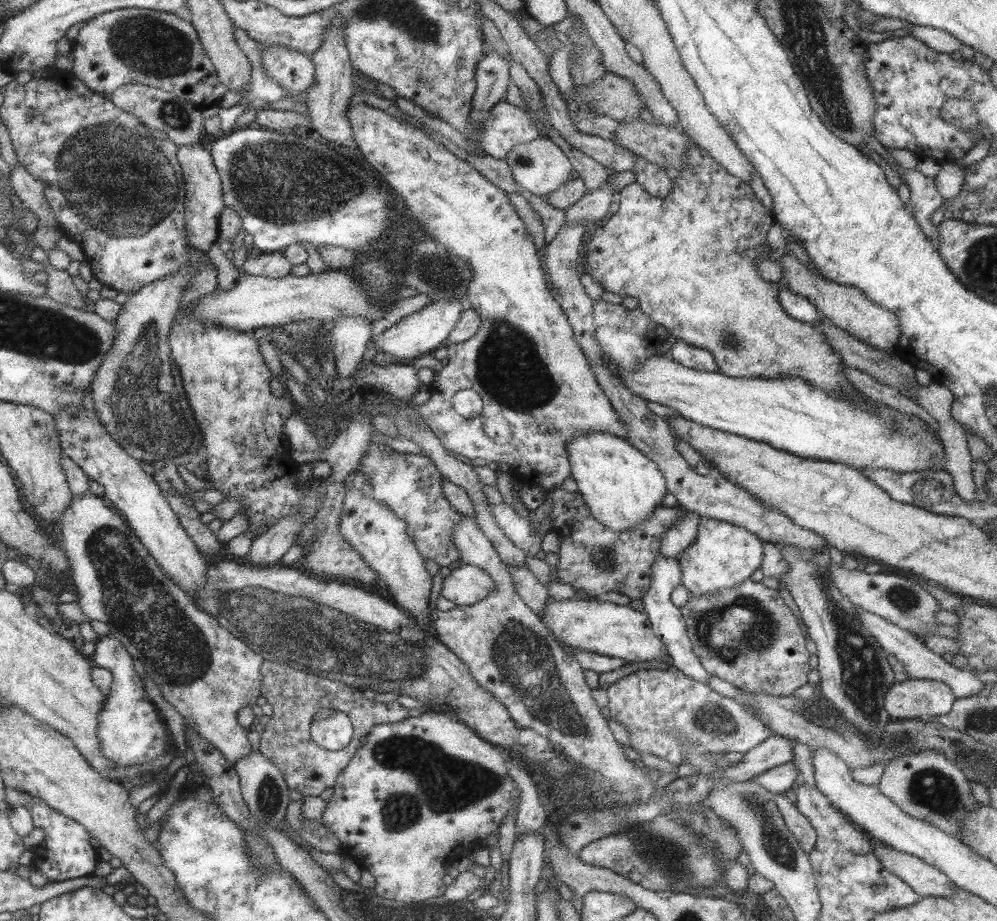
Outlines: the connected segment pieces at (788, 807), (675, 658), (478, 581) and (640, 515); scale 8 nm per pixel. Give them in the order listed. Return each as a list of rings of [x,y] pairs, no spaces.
[[[783,792],[774,794],[776,808],[779,810],[780,816],[784,820],[784,824],[788,827],[789,832],[799,842],[799,846],[805,853],[811,854],[814,852],[816,842],[816,833],[811,824],[807,822],[797,809],[792,804]]]
[[[661,554],[657,556],[652,564],[652,580],[649,583],[649,590],[640,598],[645,614],[651,622],[652,631],[667,646],[669,658],[677,670],[680,670],[685,676],[692,677],[693,680],[708,685],[709,688],[714,689],[721,696],[731,697],[748,710],[746,707],[753,702],[751,695],[745,695],[741,689],[707,673],[703,669],[703,665],[699,663],[697,655],[693,653],[686,633],[685,621],[681,617],[679,610],[673,606],[670,600],[671,591],[679,584],[681,584],[681,566],[679,566],[678,560],[675,558],[665,558]]]
[[[460,564],[443,578],[440,595],[451,600],[456,607],[470,606],[485,599],[493,587],[497,587],[493,578],[484,569],[470,564]]]
[[[587,432],[573,436],[565,448],[577,492],[583,497],[593,518],[605,528],[611,528],[613,532],[629,530],[641,524],[660,506],[667,490],[663,474],[655,462],[648,460],[640,449],[630,445],[624,437],[605,432]]]

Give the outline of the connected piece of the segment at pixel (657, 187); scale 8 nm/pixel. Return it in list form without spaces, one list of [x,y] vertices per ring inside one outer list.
[[[637,155],[635,157],[635,165],[633,165],[633,176],[635,183],[640,184],[645,192],[651,196],[664,199],[671,191],[671,180],[667,178],[665,169],[645,160]]]

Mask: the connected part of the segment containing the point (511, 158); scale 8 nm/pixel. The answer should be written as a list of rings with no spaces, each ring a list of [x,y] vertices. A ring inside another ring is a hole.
[[[544,135],[515,145],[507,151],[504,160],[508,164],[514,182],[537,196],[543,196],[559,188],[570,178],[569,172],[572,169],[563,151]]]

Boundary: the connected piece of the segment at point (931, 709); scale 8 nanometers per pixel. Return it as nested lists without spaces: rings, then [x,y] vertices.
[[[906,679],[889,687],[884,708],[891,720],[923,719],[947,714],[954,700],[952,690],[942,682]]]

